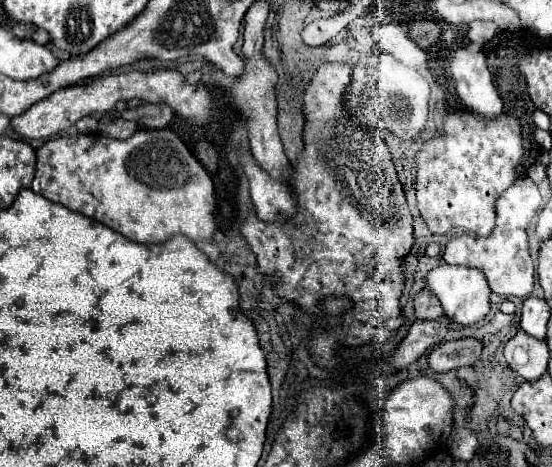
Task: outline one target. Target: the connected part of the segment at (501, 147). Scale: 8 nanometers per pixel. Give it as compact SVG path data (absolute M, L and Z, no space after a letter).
M463 109L449 111L443 117L443 133L423 141L415 153L417 207L429 231L433 235L475 233L475 237L487 237L495 227L495 201L517 179L515 169L521 157L521 123L513 115L483 119Z

